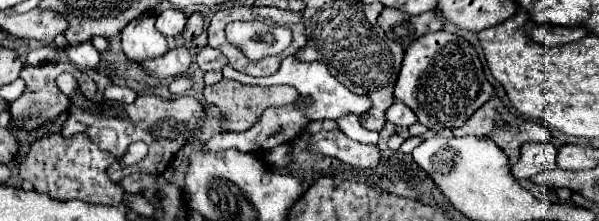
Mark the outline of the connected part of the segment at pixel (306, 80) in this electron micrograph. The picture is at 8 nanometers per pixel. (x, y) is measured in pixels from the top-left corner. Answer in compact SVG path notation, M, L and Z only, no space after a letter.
M288 56L282 60L280 64L280 70L274 74L274 76L266 76L266 78L252 78L252 76L246 76L230 66L224 66L222 68L222 74L224 78L230 78L230 80L238 80L242 84L258 84L258 86L278 86L278 84L286 84L286 86L292 86L298 90L298 96L300 98L310 98L312 102L304 108L306 116L310 120L324 120L324 118L330 118L330 120L336 120L340 118L342 114L356 114L356 116L362 116L370 106L370 98L368 96L358 96L354 92L350 92L348 88L344 88L326 68L326 64L320 64L320 62L298 62L294 56Z

